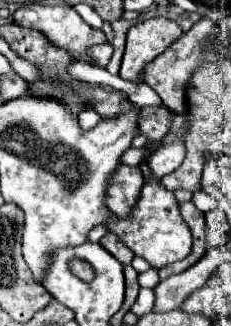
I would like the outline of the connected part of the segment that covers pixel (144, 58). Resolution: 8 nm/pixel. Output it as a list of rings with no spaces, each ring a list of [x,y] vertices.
[[[164,16],[144,20],[132,26],[126,34],[126,50],[120,66],[120,78],[140,82],[142,70],[158,54],[162,54],[176,38],[180,38],[182,28]]]

